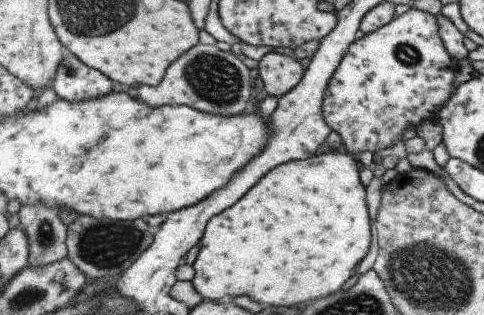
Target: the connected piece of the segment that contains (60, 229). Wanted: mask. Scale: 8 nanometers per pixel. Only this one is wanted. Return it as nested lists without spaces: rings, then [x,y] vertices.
[[[43,202],[21,206],[18,220],[28,240],[28,266],[40,268],[68,256],[66,226],[60,220],[56,208],[44,206]]]

